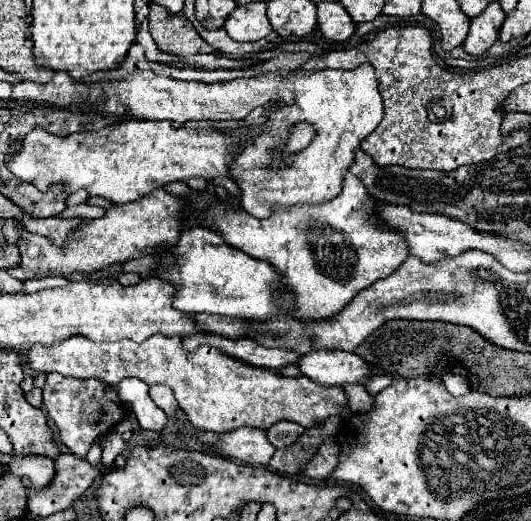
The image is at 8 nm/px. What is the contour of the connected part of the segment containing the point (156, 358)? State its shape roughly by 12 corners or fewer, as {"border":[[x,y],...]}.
{"border":[[178,338],[26,346],[36,372],[168,384],[210,432],[352,416],[340,386]]}

